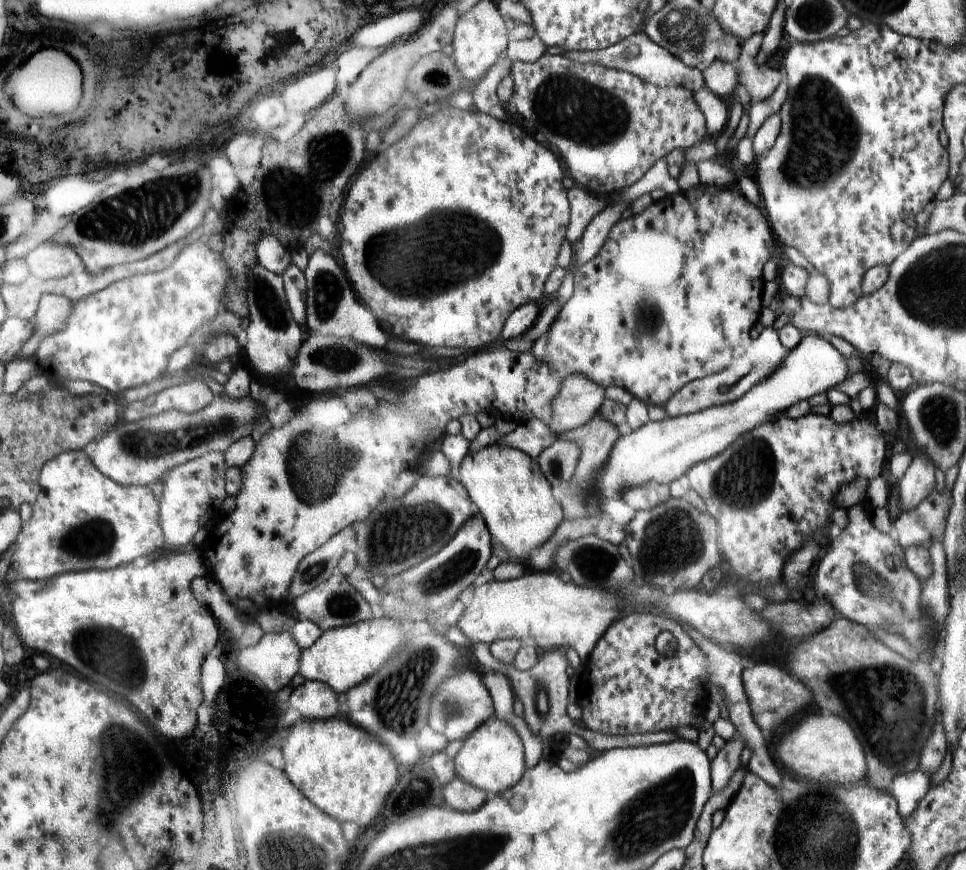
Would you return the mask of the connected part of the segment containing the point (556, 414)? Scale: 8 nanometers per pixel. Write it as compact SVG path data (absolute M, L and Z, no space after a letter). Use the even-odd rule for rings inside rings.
M584 374L568 376L560 386L560 396L552 404L551 430L560 435L588 423L598 415L606 396L606 388L592 382Z

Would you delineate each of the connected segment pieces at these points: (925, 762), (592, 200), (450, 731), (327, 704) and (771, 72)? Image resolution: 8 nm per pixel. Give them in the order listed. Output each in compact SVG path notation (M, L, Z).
M940 697L936 704L936 726L932 728L932 734L928 736L928 742L924 744L923 756L920 759L920 770L928 774L930 778L938 772L944 761L948 748L944 726L942 726L942 710L940 710Z
M578 186L570 188L568 196L572 196L572 222L568 224L568 240L577 245L586 232L586 226L594 220L596 214L600 214L609 205L609 202Z
M469 668L450 674L440 684L442 692L436 696L436 708L432 708L432 730L446 737L451 744L457 741L465 741L472 732L482 726L492 714L492 697L484 688L480 676Z
M306 681L294 688L288 706L298 710L302 720L326 720L339 712L340 696L331 686L320 681Z
M744 44L740 52L740 64L737 69L738 86L750 94L751 102L764 102L768 100L776 86L782 82L782 72L768 65L756 64L754 57L750 56L750 44Z

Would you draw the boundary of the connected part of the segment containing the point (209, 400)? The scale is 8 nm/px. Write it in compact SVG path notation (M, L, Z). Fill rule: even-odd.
M196 378L187 383L164 389L157 395L153 405L144 408L144 416L157 415L168 410L180 410L188 414L196 414L208 408L215 401L216 394L204 379Z

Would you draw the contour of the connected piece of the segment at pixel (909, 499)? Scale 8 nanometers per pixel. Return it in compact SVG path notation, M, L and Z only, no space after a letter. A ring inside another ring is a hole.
M924 453L918 454L911 460L906 474L899 484L899 496L902 511L916 508L934 490L935 464Z

